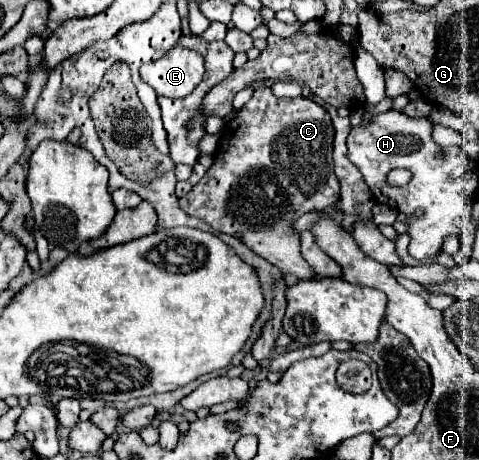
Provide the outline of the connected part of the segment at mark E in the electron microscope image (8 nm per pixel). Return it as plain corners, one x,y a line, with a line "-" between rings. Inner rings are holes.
175,45
161,59
141,67
141,79
149,83
157,95
181,99
195,91
205,73
203,59
197,51

